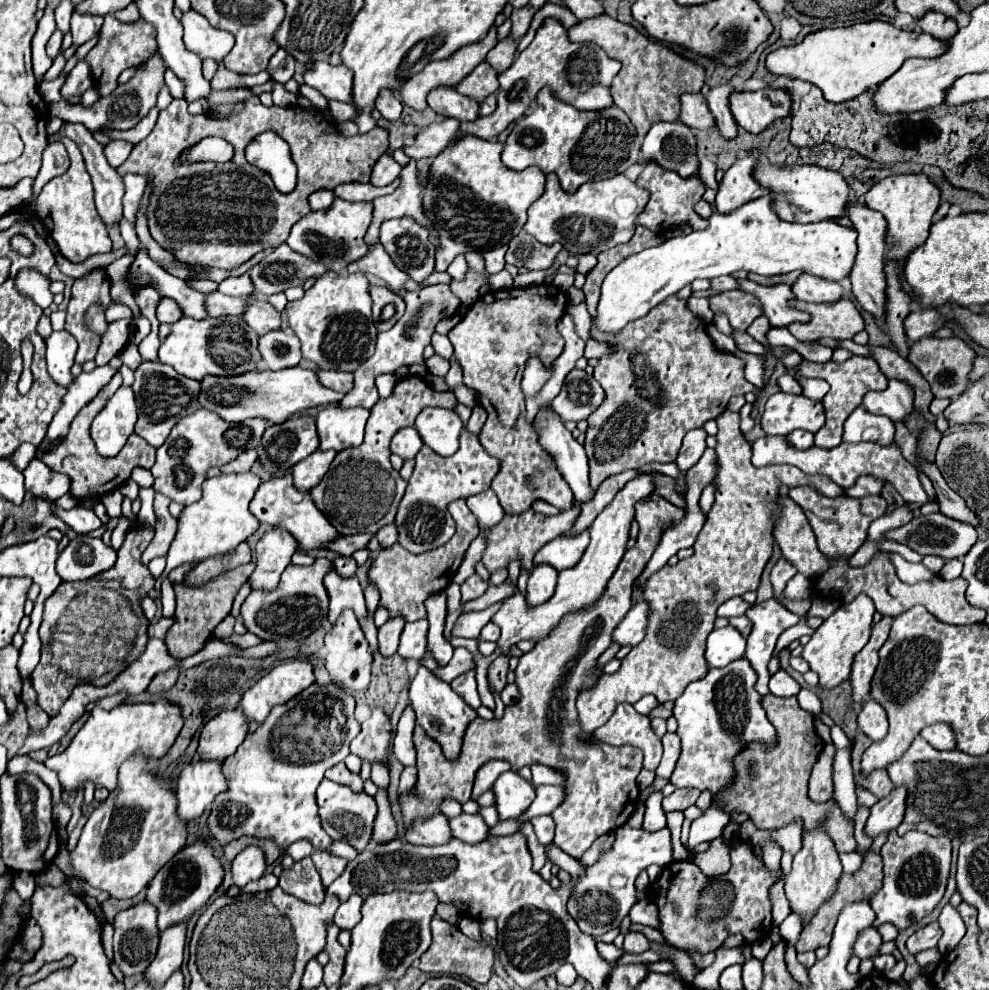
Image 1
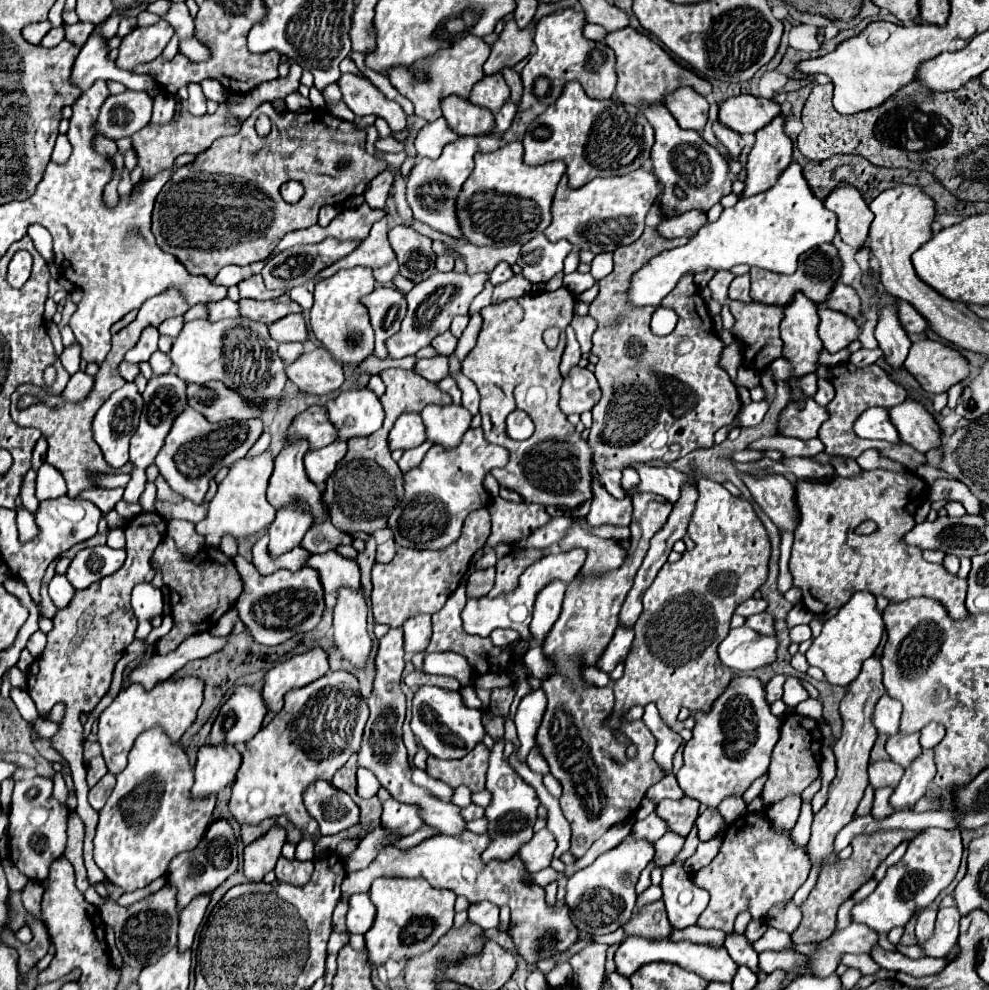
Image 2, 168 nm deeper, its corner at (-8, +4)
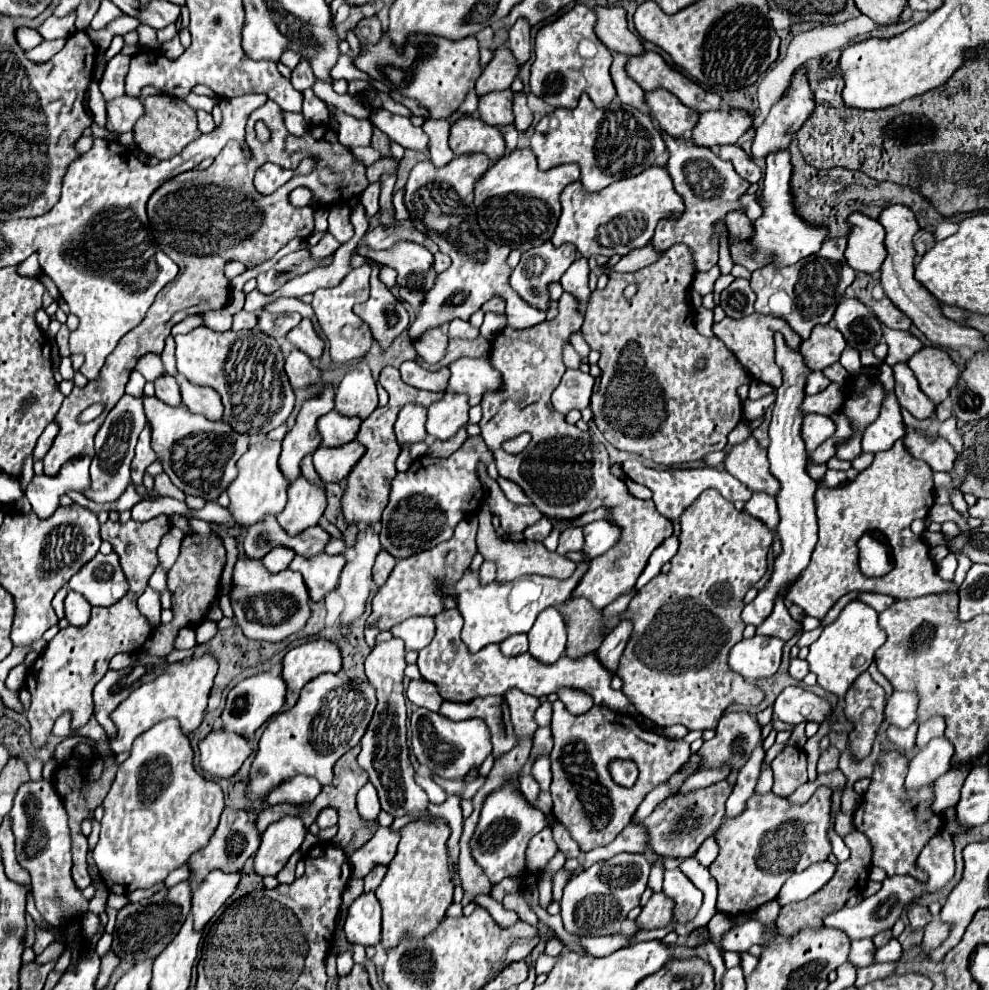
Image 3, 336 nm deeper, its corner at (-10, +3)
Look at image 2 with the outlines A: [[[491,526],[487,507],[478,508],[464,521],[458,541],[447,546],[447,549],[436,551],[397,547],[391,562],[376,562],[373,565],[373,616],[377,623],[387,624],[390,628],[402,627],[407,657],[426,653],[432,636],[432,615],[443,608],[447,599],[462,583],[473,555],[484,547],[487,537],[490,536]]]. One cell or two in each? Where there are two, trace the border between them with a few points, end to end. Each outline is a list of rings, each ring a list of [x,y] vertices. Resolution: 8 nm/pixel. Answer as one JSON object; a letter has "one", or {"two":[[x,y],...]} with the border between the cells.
{"A":{"two":[[431,615],[429,613],[413,615],[402,624],[402,627]]}}

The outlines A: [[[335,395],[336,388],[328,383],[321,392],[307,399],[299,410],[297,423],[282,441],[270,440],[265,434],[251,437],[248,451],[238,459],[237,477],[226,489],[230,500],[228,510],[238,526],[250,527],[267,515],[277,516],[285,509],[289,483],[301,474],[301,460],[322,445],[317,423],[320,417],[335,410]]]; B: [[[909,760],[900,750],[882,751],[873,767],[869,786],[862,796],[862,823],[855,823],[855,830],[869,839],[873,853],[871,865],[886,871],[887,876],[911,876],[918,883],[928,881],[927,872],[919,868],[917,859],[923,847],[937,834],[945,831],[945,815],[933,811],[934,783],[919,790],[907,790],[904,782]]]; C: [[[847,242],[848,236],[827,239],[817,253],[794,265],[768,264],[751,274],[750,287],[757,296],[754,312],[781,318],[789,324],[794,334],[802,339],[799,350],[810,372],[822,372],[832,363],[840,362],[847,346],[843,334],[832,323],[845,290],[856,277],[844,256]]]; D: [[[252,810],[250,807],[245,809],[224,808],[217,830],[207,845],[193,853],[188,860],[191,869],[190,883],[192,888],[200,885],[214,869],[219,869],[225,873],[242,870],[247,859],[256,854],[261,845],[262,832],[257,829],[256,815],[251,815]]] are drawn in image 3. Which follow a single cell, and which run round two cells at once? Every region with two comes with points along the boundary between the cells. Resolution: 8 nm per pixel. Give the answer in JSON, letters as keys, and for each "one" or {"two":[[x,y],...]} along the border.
{"A":{"two":[[282,441],[278,462],[280,470],[289,482]]},"B":"one","C":{"two":[[831,323],[817,325],[809,336],[802,340]]},"D":"one"}

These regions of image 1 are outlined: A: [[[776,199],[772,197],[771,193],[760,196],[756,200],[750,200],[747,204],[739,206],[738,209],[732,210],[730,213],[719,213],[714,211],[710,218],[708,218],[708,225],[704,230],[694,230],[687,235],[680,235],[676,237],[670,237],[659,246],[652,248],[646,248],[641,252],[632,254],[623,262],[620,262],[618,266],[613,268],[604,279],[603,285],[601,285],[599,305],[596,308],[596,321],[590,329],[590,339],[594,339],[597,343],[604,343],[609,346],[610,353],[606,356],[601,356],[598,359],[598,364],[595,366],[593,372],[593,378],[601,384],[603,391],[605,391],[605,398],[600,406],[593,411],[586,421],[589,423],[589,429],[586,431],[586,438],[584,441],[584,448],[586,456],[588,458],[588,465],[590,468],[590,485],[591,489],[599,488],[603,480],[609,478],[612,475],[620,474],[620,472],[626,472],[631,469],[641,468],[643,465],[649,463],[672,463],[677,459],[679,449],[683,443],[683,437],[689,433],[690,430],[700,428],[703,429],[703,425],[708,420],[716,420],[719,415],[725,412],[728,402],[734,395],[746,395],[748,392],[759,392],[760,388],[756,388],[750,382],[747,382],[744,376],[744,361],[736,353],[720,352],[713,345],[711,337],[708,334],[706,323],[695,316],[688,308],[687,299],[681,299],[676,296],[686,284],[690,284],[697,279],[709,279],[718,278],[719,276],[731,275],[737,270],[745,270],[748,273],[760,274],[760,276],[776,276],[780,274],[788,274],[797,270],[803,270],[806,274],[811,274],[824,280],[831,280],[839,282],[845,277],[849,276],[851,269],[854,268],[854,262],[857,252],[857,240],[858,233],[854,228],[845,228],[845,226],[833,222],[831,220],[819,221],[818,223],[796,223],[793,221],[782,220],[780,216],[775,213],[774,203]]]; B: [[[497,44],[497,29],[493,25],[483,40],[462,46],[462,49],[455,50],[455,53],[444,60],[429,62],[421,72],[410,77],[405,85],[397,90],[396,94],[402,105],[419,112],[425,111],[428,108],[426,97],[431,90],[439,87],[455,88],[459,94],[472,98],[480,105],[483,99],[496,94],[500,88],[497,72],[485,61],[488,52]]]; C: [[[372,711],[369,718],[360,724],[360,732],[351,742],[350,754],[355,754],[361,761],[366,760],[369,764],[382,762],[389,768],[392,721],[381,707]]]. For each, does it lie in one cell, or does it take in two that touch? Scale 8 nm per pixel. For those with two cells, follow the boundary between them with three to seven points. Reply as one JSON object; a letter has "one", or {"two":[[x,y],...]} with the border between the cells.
{"A":{"two":[[675,294],[665,297],[647,313],[629,321],[617,332],[603,332],[594,323]]},"B":{"two":[[484,61],[481,61],[455,87]]},"C":"one"}

